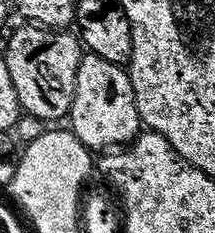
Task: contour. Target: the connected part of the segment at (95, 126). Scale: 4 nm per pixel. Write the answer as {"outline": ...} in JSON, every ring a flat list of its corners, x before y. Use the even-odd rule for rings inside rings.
{"outline":[[84,53,77,65,70,119,69,129,92,153,119,149,130,143,139,134,141,124,128,68,113,61,105,61,105,57]]}

